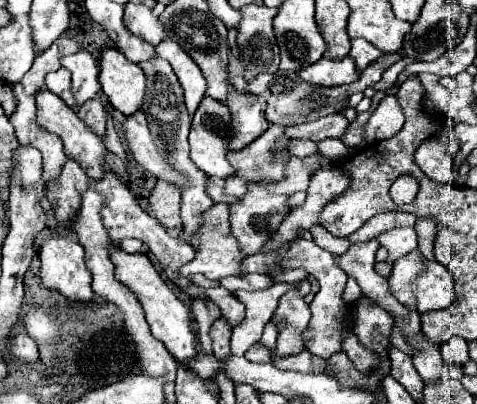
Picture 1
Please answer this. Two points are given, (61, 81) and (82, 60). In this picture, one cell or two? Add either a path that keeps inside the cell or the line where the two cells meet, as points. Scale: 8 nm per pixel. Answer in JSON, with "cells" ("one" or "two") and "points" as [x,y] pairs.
{"cells":"two","points":[[62,66],[66,67],[72,73],[71,91],[75,96],[77,108]]}

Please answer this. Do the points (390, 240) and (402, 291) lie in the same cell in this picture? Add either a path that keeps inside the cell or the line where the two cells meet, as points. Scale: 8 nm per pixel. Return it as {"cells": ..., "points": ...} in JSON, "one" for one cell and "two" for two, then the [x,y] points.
{"cells":"two","points":[[391,267],[394,265],[394,262],[397,259],[404,257],[404,254],[409,254],[412,250],[415,250],[417,248]]}

